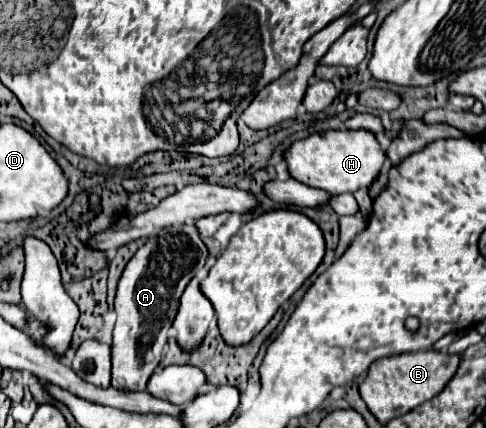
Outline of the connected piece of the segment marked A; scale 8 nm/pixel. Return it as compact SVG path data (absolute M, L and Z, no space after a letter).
M186 223L180 227L180 231L172 233L162 233L152 239L148 239L136 255L128 261L128 265L122 271L122 277L116 287L116 297L114 297L114 311L118 315L116 327L114 327L114 337L112 337L112 387L122 389L122 391L144 391L146 383L158 367L162 351L168 341L168 329L176 317L178 311L178 301L188 285L188 281L196 275L196 269L206 263L208 249L200 239L200 233L194 223Z

